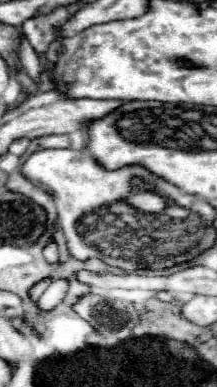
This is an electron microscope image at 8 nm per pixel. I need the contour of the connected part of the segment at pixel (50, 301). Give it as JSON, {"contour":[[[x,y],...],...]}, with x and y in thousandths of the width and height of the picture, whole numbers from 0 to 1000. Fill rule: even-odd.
{"contour":[[[263,724],[263,729],[244,729],[244,734],[226,734],[226,744],[207,749],[207,760],[180,770],[180,796],[198,796],[198,801],[235,801],[235,796],[253,796],[281,775],[290,775],[290,765],[300,765],[300,755],[309,755],[309,724]]]}

